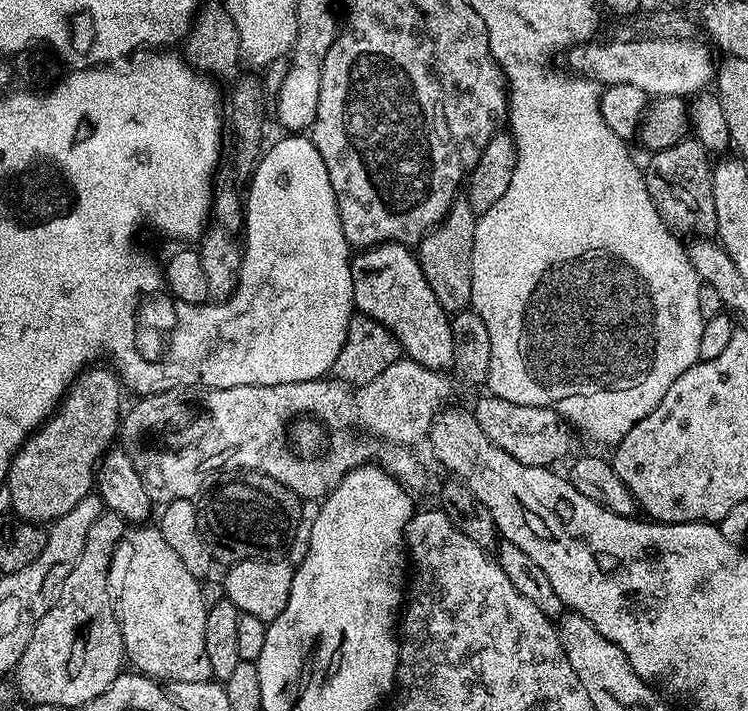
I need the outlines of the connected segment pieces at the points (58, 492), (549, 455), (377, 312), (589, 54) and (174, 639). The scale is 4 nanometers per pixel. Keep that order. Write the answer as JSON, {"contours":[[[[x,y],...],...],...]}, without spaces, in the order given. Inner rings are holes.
{"contours":[[[[89,366],[68,385],[55,412],[28,437],[8,467],[11,511],[32,524],[47,526],[74,510],[93,491],[105,452],[113,447],[122,423],[122,385],[113,369]]],[[[484,394],[474,407],[474,415],[494,446],[506,450],[510,458],[518,458],[518,462],[526,466],[547,468],[555,465],[555,460],[562,459],[572,448],[573,429],[560,417],[559,412],[549,408],[518,406],[514,402],[506,402],[506,398]]],[[[376,244],[351,257],[353,302],[357,313],[377,320],[400,343],[403,355],[435,372],[455,365],[454,338],[449,313],[438,306],[417,253],[406,244]]],[[[609,39],[609,44],[588,42],[571,49],[572,64],[577,73],[587,74],[601,85],[629,84],[638,86],[649,98],[680,96],[691,98],[713,83],[718,67],[712,61],[713,49],[699,39],[682,41],[620,41]]],[[[132,526],[124,533],[108,577],[110,602],[122,630],[124,655],[135,671],[157,682],[212,679],[206,658],[206,614],[200,580],[174,554],[159,527]]]]}

